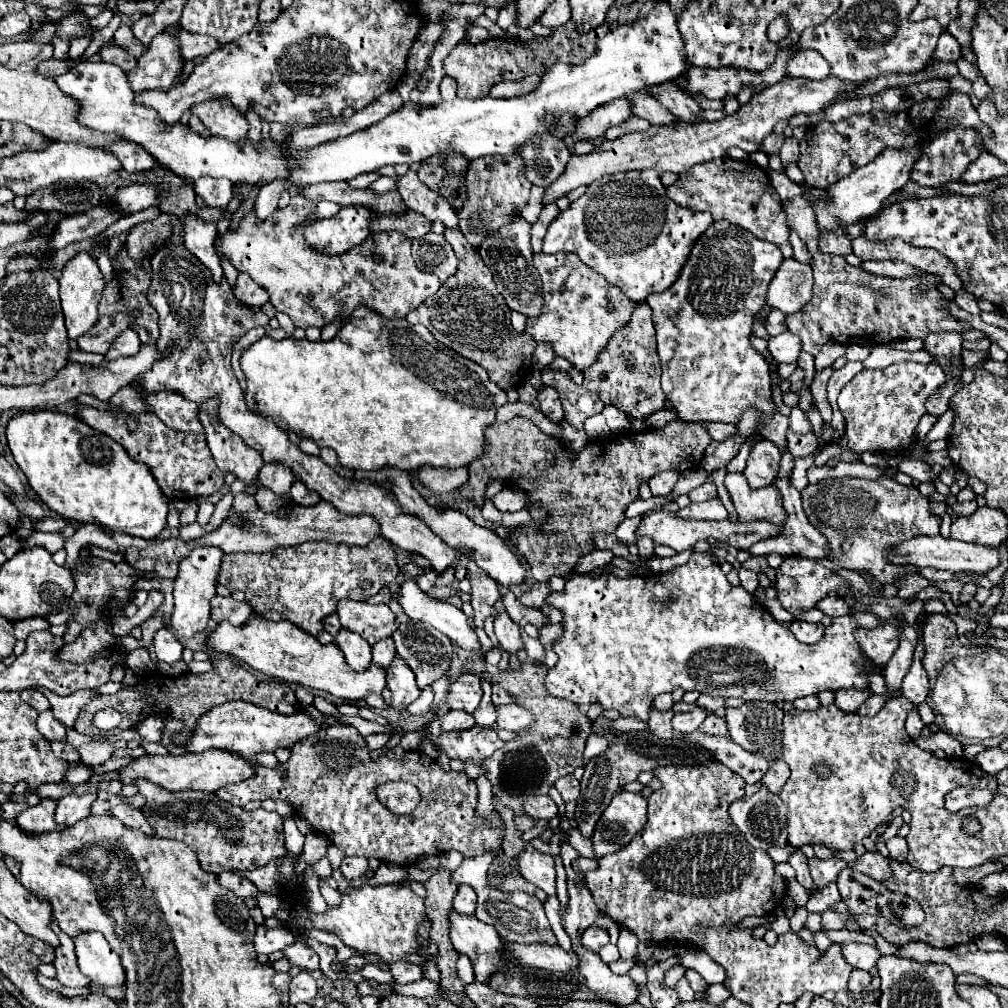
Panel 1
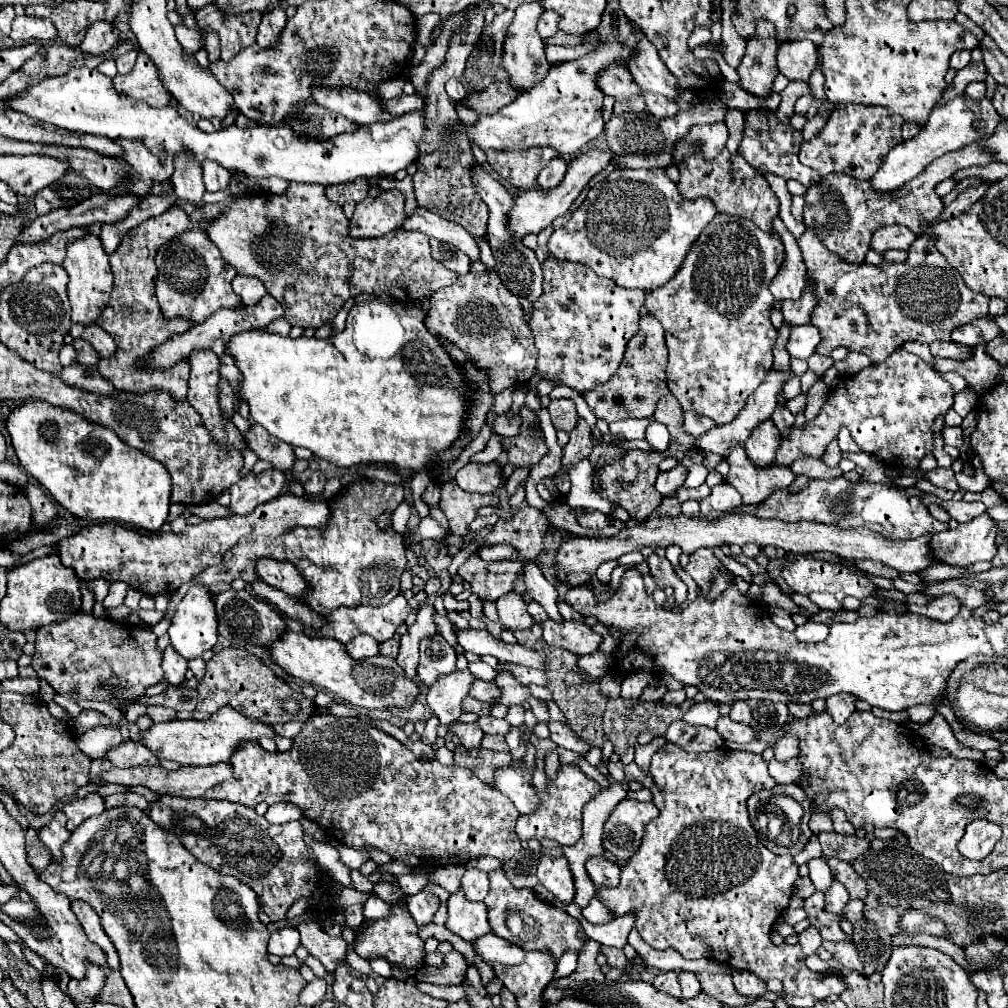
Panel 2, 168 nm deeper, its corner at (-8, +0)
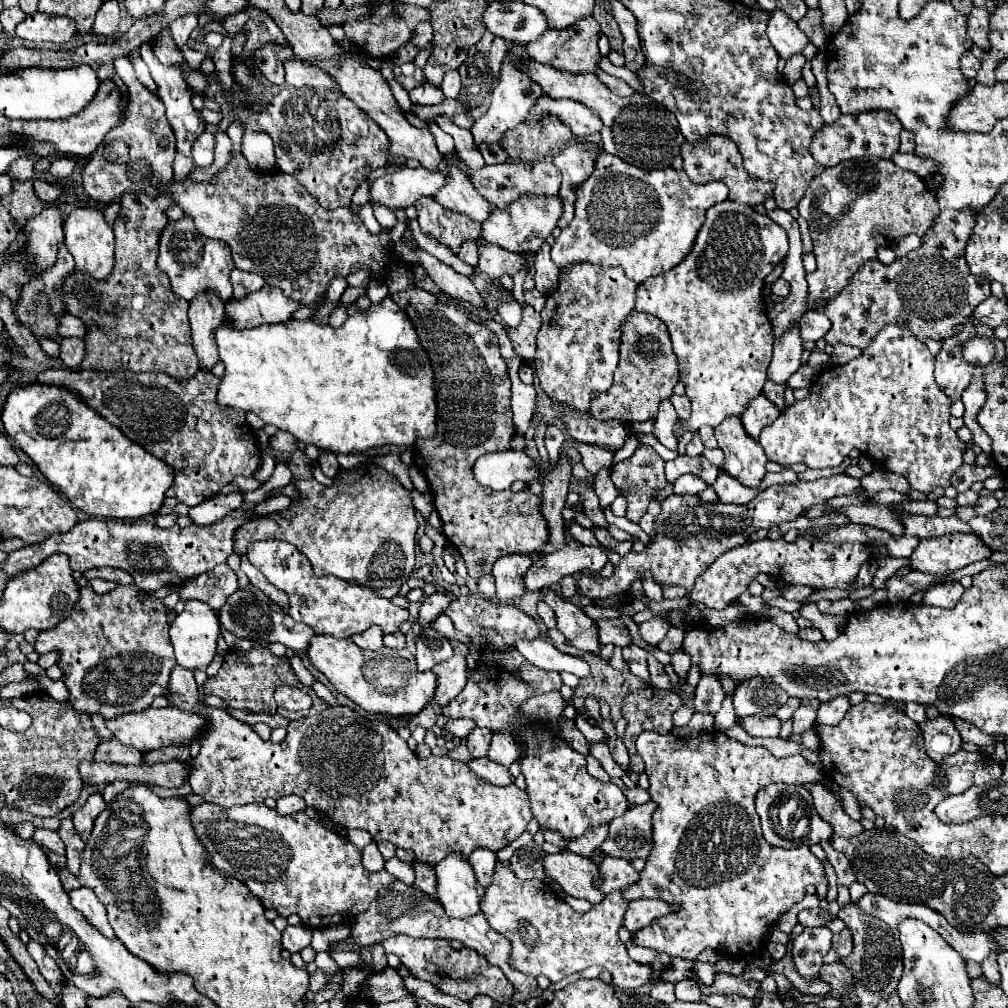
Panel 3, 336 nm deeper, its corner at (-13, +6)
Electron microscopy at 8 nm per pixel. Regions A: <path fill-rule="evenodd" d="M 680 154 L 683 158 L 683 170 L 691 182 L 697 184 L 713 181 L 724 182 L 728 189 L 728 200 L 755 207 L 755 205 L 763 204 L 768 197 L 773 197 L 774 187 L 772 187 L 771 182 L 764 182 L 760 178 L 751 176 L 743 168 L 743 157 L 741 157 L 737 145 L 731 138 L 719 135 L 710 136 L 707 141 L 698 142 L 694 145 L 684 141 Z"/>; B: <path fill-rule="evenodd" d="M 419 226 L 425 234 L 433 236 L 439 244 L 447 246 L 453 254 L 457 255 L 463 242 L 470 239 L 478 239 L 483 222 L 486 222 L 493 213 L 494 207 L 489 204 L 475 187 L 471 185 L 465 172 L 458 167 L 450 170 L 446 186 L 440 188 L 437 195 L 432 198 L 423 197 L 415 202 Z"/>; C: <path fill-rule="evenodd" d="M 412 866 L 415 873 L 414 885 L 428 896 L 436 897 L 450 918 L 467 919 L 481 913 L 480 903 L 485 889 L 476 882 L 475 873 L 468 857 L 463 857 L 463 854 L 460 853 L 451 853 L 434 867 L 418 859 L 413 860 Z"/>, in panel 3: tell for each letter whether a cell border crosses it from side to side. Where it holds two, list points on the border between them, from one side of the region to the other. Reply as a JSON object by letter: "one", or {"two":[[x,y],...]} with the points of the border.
{"A":"one","B":{"two":[[434,197],[445,209],[465,214],[482,224]]},"C":{"two":[[434,867],[436,882],[436,896]]}}

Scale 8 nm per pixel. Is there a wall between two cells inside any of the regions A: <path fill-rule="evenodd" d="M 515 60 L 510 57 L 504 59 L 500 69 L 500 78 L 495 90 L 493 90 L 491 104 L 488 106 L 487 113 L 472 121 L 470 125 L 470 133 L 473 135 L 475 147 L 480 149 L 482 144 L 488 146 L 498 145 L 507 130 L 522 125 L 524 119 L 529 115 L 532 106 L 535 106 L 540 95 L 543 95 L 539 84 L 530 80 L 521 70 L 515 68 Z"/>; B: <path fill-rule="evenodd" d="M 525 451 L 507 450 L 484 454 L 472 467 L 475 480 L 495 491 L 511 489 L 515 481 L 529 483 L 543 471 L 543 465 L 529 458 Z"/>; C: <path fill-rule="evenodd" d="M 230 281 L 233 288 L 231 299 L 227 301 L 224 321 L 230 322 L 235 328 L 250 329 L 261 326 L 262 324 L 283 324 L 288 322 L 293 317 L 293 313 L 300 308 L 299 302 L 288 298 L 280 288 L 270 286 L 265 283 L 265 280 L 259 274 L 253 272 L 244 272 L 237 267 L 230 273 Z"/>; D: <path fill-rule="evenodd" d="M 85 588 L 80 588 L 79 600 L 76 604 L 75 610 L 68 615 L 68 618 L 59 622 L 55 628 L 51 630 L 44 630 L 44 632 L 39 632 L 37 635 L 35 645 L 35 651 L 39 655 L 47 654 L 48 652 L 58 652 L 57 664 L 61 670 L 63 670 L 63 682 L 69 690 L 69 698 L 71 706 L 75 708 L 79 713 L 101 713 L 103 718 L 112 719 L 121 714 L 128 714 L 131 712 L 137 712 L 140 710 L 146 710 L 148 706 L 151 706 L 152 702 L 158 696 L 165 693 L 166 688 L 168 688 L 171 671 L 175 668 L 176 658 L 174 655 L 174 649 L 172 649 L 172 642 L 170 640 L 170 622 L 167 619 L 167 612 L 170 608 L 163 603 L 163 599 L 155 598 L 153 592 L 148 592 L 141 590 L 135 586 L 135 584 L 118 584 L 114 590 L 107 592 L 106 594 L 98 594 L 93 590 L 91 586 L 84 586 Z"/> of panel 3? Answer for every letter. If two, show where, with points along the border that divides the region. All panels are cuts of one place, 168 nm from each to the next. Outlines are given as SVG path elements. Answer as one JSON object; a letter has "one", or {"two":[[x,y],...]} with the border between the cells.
{"A":"one","B":"one","C":{"two":[[265,284],[241,299],[230,300]]},"D":"one"}

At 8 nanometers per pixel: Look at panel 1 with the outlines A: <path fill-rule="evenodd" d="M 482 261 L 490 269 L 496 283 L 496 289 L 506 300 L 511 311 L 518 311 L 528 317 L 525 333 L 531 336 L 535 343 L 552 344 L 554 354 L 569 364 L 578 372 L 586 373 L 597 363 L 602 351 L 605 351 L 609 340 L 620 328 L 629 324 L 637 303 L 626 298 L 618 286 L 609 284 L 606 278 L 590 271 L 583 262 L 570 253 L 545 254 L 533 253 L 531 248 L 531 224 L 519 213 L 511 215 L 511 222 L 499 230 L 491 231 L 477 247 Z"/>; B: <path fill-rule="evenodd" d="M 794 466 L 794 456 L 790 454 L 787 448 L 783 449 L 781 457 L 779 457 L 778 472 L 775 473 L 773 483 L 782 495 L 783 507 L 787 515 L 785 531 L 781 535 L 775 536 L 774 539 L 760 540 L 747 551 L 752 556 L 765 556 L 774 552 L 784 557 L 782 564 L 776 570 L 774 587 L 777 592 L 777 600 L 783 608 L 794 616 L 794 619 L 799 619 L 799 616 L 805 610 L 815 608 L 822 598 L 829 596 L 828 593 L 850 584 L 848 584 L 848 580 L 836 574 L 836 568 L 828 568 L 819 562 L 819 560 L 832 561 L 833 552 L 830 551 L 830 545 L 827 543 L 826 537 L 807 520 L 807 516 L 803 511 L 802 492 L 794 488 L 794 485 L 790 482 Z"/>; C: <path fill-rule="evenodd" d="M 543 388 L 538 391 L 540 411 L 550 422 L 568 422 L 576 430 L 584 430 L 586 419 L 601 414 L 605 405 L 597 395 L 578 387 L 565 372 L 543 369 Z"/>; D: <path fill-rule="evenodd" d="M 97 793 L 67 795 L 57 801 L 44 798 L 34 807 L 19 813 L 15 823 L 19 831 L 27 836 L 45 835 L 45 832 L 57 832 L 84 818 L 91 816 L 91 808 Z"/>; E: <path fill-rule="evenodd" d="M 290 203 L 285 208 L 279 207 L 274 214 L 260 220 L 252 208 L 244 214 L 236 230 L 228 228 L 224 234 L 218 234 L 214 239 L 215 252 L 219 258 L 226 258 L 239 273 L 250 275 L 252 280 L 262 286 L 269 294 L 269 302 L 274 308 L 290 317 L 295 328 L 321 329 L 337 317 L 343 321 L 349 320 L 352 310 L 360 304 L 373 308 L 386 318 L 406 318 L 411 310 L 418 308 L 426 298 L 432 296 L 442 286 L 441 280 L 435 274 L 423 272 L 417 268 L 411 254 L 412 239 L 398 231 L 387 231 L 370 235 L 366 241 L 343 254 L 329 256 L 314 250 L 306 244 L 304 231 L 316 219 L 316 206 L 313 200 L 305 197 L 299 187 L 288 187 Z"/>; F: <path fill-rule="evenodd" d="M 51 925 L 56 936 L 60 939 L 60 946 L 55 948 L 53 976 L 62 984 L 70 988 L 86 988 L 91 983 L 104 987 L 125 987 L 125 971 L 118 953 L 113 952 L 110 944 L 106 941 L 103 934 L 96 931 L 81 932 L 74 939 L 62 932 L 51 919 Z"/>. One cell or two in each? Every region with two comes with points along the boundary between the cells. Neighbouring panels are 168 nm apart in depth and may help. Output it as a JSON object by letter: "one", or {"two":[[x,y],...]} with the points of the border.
{"A":{"two":[[533,253],[531,262],[541,283],[542,303],[538,314],[528,317]]},"B":{"two":[[784,558],[786,556],[797,556],[808,557],[818,561]]},"C":{"two":[[544,386],[549,385],[558,395],[562,406],[563,420]]},"D":{"two":[[57,801],[53,818],[62,827]]},"E":"one","F":{"two":[[73,939],[74,954],[78,968],[91,982]]}}

